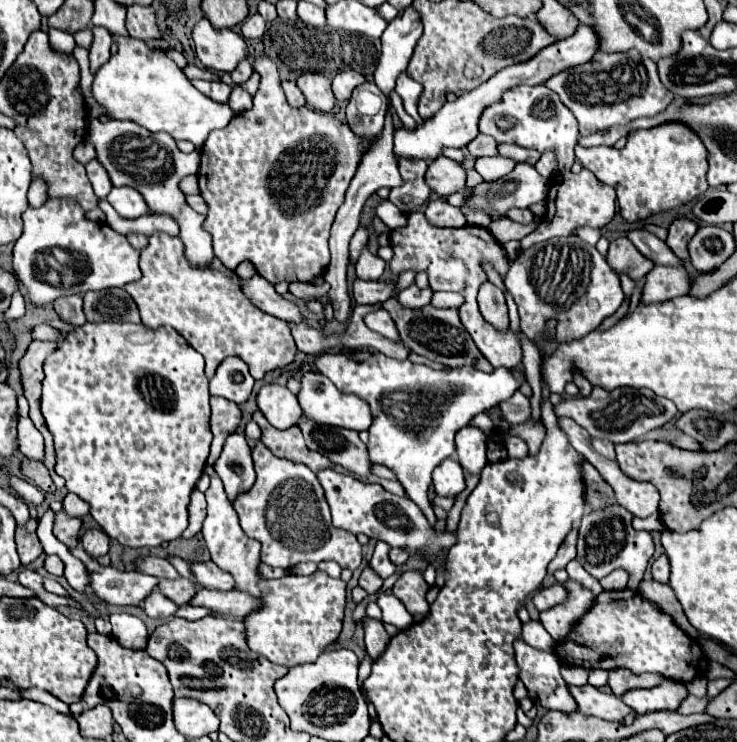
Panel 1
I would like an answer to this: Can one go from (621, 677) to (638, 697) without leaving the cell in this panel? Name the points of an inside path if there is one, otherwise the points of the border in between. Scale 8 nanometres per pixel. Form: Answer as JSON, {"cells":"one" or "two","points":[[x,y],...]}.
{"cells":"two","points":[[620,697],[627,690],[632,690],[636,687],[650,688],[654,685],[659,685],[666,679]]}

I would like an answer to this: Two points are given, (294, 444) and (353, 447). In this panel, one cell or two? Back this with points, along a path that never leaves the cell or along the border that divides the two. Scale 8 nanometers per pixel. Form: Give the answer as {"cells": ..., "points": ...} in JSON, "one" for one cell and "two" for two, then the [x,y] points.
{"cells":"two","points":[[298,425],[310,449],[320,452],[333,464],[338,464],[345,468],[347,472]]}

